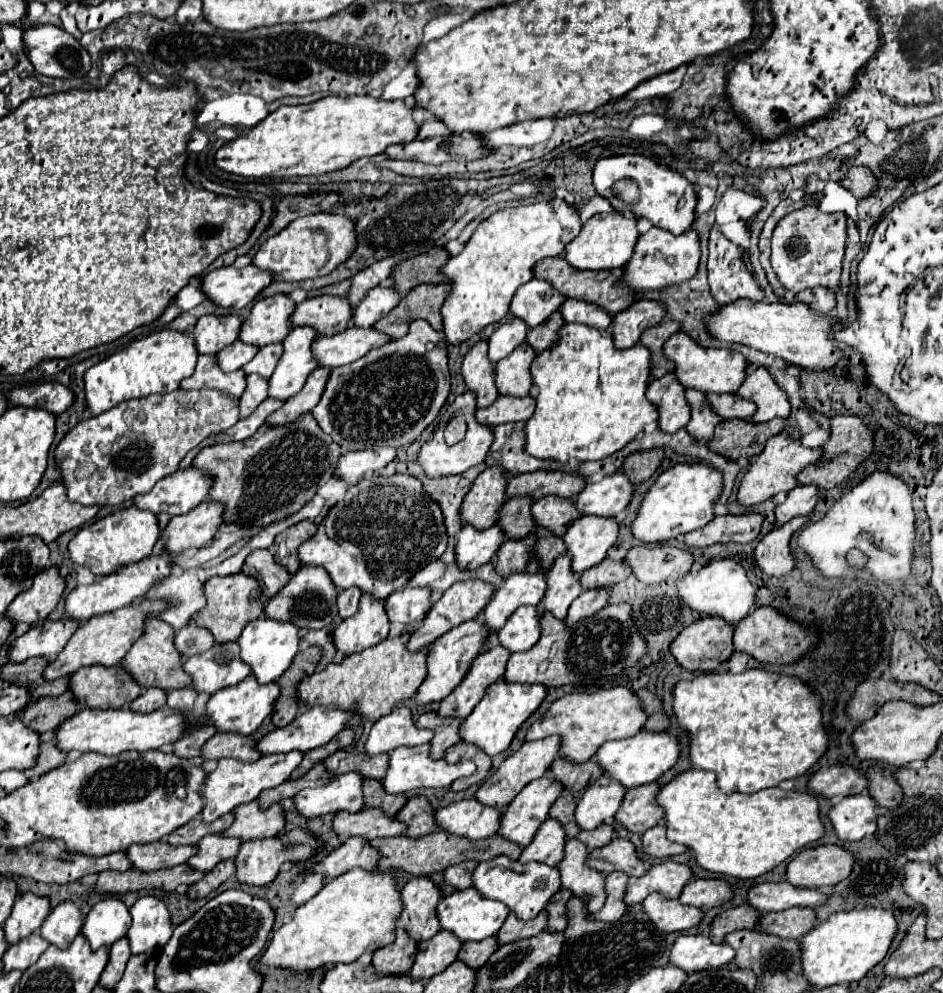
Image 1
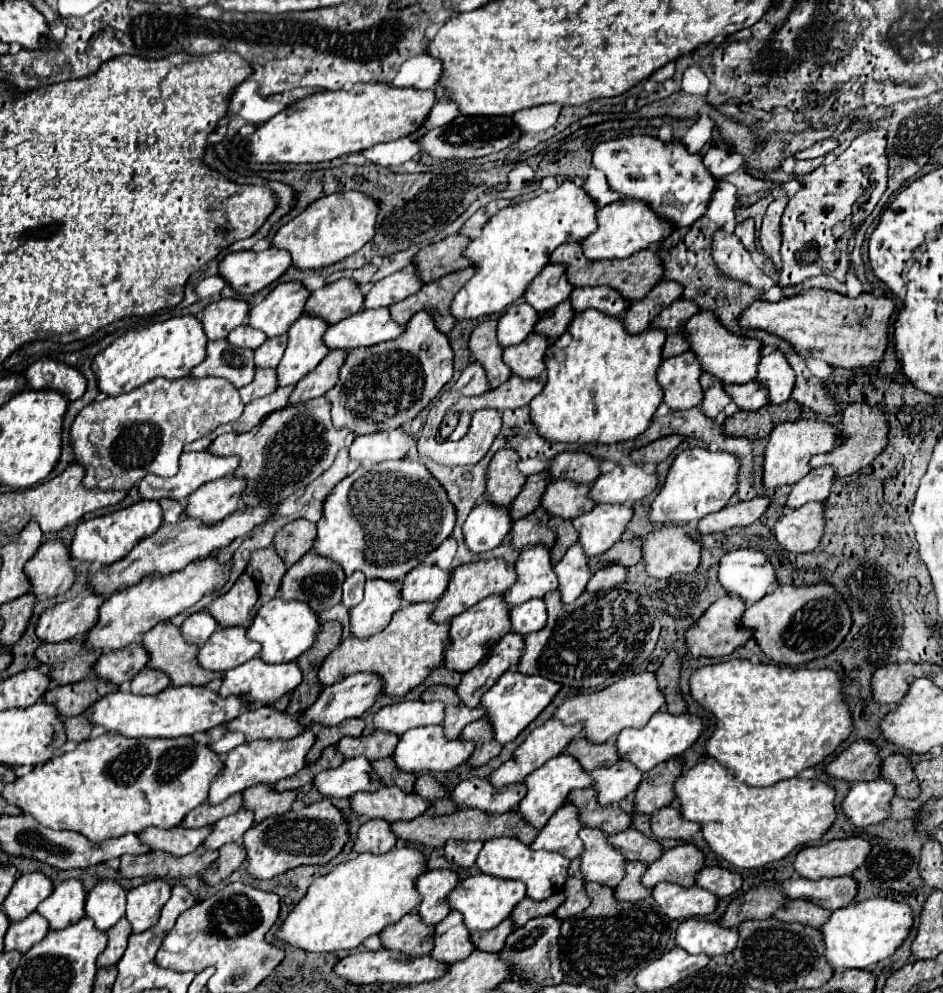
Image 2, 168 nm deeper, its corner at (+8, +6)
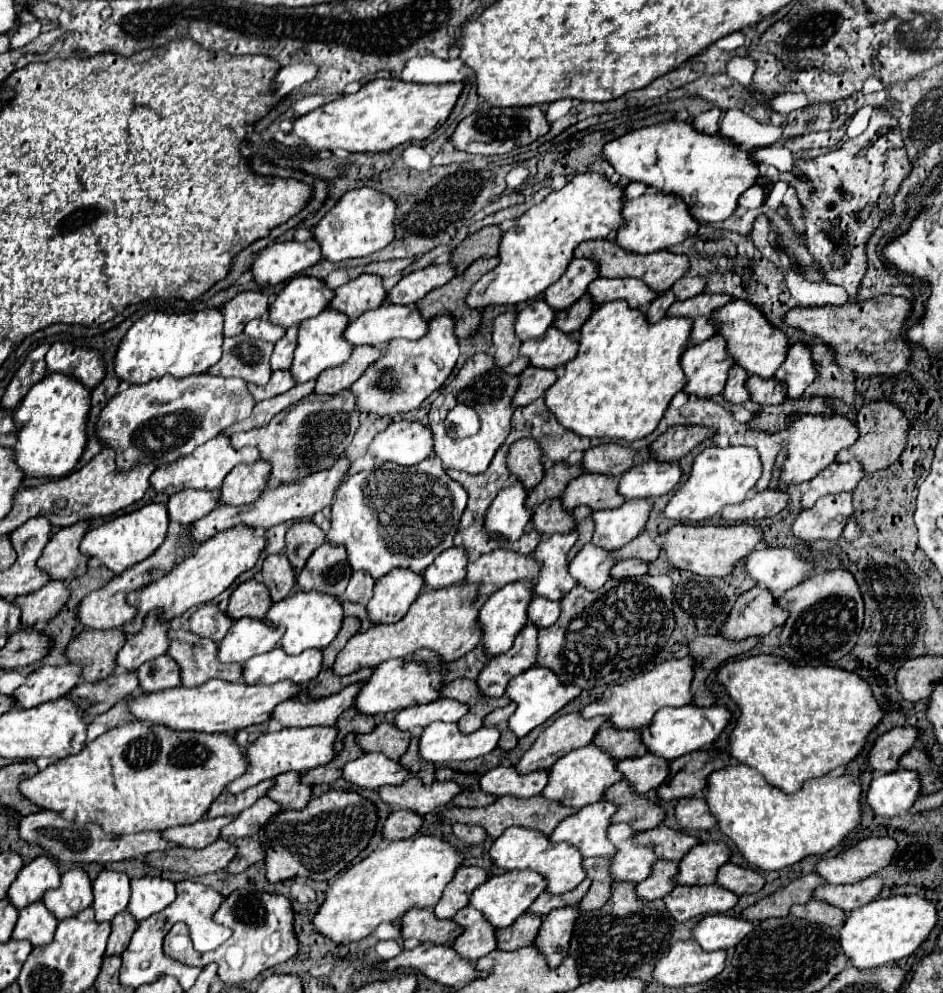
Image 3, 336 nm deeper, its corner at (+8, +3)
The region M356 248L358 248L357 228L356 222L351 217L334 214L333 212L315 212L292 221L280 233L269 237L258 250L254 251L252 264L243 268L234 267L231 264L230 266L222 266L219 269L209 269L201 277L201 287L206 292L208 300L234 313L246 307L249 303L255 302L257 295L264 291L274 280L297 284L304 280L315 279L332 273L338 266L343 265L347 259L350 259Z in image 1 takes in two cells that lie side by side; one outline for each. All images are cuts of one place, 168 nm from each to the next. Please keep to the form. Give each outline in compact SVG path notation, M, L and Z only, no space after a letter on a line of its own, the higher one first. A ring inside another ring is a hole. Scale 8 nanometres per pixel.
M315 212L292 221L254 251L252 264L272 270L275 280L299 283L326 276L343 265L358 248L356 222L333 212Z
M231 264L209 269L201 280L208 300L234 313L255 302L257 295L275 280L275 274L253 264L243 268Z

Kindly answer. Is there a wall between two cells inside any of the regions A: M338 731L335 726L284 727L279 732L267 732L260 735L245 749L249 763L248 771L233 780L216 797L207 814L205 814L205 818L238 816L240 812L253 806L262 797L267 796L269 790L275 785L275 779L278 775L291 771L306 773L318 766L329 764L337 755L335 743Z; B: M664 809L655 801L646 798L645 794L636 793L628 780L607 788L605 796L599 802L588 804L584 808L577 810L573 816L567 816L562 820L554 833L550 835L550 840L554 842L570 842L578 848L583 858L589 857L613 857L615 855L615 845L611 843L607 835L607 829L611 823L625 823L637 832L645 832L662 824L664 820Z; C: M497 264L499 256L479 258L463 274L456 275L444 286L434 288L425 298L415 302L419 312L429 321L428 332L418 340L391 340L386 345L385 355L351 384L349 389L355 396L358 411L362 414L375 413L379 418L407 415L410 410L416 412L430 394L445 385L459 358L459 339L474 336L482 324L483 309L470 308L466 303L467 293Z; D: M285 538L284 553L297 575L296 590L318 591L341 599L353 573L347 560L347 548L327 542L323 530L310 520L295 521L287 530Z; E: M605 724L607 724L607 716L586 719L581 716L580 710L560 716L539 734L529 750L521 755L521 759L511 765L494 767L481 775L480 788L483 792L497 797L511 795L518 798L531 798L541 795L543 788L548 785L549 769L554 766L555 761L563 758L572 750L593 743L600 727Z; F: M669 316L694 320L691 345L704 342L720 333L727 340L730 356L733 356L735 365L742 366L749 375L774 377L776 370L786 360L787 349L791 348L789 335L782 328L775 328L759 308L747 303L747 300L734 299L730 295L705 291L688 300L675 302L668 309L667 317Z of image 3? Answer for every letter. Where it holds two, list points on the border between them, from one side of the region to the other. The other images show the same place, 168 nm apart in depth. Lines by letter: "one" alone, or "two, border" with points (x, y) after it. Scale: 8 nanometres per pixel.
A: two, border (274, 779), (263, 779), (237, 793), (225, 790)
B: two, border (602, 799), (617, 805), (610, 819), (612, 821)
C: two, border (429, 321), (435, 315), (447, 314), (453, 320), (454, 334), (458, 339)
D: two, border (326, 542), (324, 541), (309, 556), (305, 566), (296, 574)
E: two, border (515, 764), (515, 767), (521, 773), (540, 768), (548, 769)
F: two, border (734, 299), (720, 307), (712, 315), (718, 326), (718, 332)

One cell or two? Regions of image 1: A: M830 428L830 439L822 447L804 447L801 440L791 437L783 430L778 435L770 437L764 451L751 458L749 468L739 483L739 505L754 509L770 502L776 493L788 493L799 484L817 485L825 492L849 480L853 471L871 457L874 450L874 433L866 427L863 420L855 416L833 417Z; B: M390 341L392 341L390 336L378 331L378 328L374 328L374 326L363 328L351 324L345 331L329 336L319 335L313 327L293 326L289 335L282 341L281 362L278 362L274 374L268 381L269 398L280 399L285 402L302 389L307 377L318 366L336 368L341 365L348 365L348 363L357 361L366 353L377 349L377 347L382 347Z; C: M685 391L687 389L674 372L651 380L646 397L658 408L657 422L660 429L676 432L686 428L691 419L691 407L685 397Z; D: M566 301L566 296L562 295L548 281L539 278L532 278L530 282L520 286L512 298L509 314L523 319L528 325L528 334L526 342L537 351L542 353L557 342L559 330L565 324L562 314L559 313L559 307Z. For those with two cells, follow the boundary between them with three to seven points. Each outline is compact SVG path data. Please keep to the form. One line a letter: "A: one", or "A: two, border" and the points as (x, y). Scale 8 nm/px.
A: two, border (822, 447), (821, 457), (816, 462), (808, 464), (796, 476), (796, 480), (799, 483)
B: two, border (319, 336), (311, 343), (313, 356), (319, 365)
C: one
D: two, border (558, 311), (556, 310), (544, 321), (529, 328)

